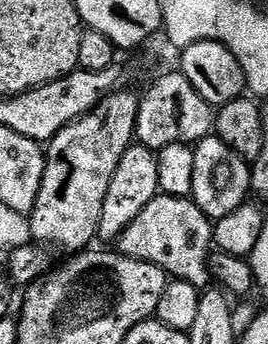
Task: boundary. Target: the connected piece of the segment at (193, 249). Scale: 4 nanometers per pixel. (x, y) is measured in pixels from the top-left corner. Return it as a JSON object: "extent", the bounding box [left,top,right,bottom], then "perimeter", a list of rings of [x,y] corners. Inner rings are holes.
{"extent":[117,193,214,289],"perimeter":[[[160,193],[145,205],[145,209],[141,209],[137,221],[119,235],[117,251],[128,259],[157,265],[172,280],[184,279],[186,283],[203,289],[212,282],[209,260],[214,241],[213,221],[195,204],[194,199],[177,199]]]}

